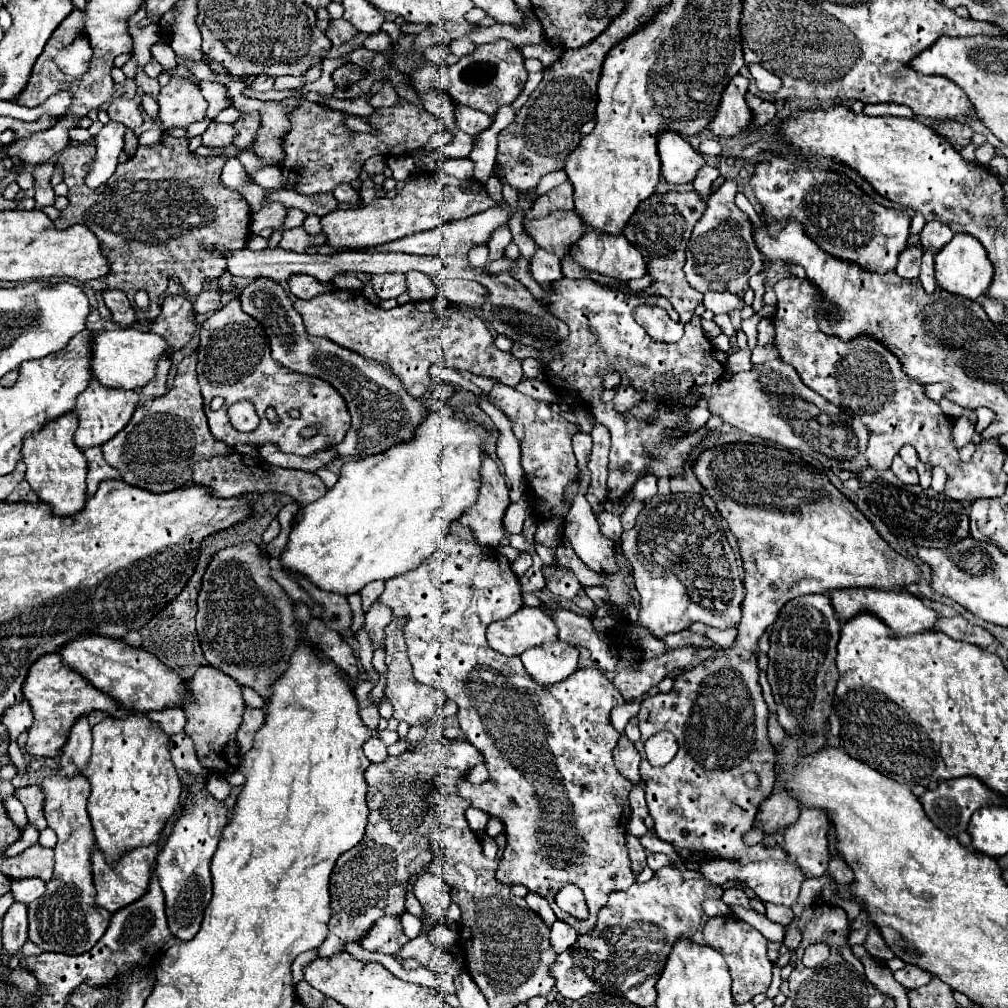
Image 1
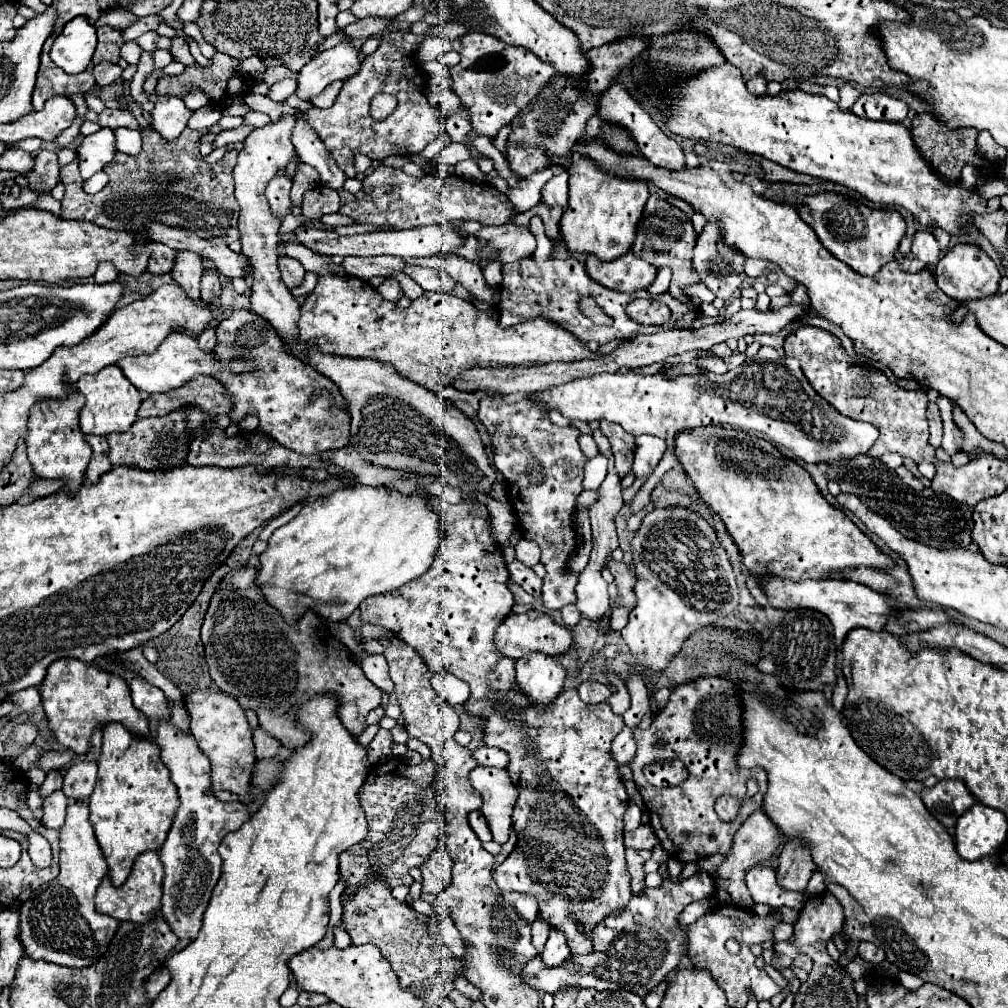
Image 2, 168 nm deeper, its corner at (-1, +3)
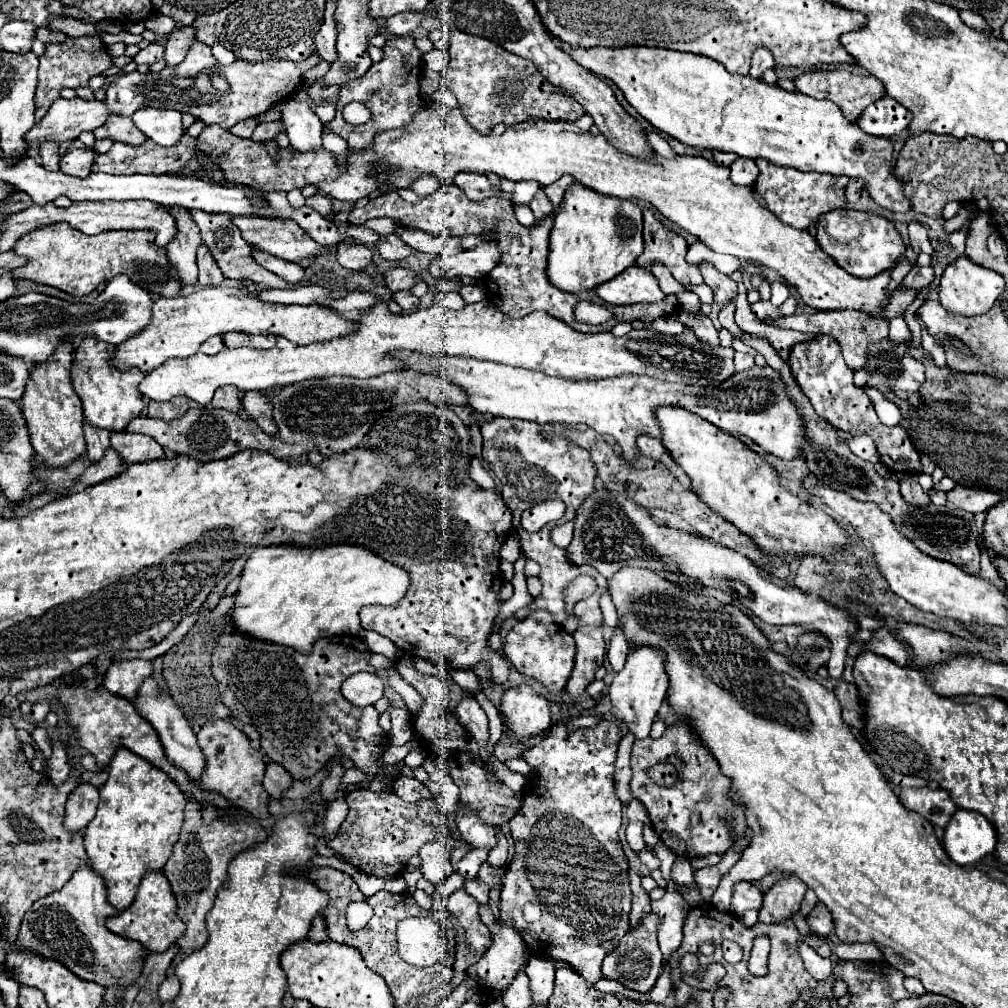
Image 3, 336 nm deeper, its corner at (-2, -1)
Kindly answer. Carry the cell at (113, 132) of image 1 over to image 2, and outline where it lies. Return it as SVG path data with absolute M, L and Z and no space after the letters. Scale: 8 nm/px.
M99 129L97 133L83 137L81 145L77 145L75 151L81 177L89 179L93 173L101 171L107 163L111 163L115 155L115 135L111 129Z

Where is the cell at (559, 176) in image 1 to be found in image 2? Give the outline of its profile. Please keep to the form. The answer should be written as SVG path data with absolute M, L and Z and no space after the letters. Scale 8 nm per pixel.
M543 169L543 171L535 171L525 179L519 179L515 185L509 185L507 197L515 205L515 215L527 209L533 209L541 201L541 189L551 177L553 177L553 171Z

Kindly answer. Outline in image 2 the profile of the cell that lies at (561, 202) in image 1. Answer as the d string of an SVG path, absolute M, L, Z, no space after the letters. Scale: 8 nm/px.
M565 171L559 173L559 175L555 175L555 177L551 177L547 181L547 185L543 187L543 191L541 191L543 201L549 203L549 205L561 205L561 207L565 207L567 197L569 197L567 179L569 179L569 175Z

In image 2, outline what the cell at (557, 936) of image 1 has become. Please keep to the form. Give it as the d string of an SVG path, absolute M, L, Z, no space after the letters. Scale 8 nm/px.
M551 929L549 939L545 943L545 951L541 953L541 959L545 967L559 967L567 957L569 957L569 947L565 943L565 935L561 931Z

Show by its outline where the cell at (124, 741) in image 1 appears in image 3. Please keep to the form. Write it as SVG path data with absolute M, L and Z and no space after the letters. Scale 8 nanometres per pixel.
M126 747L118 749L110 761L110 777L100 787L100 805L96 817L84 829L84 849L88 853L90 865L96 873L100 873L108 887L108 901L116 909L126 909L128 903L134 901L138 883L144 873L162 869L168 857L172 855L172 847L178 841L178 833L182 827L182 811L184 811L186 795L180 787L160 769L152 767L146 759L140 759Z

